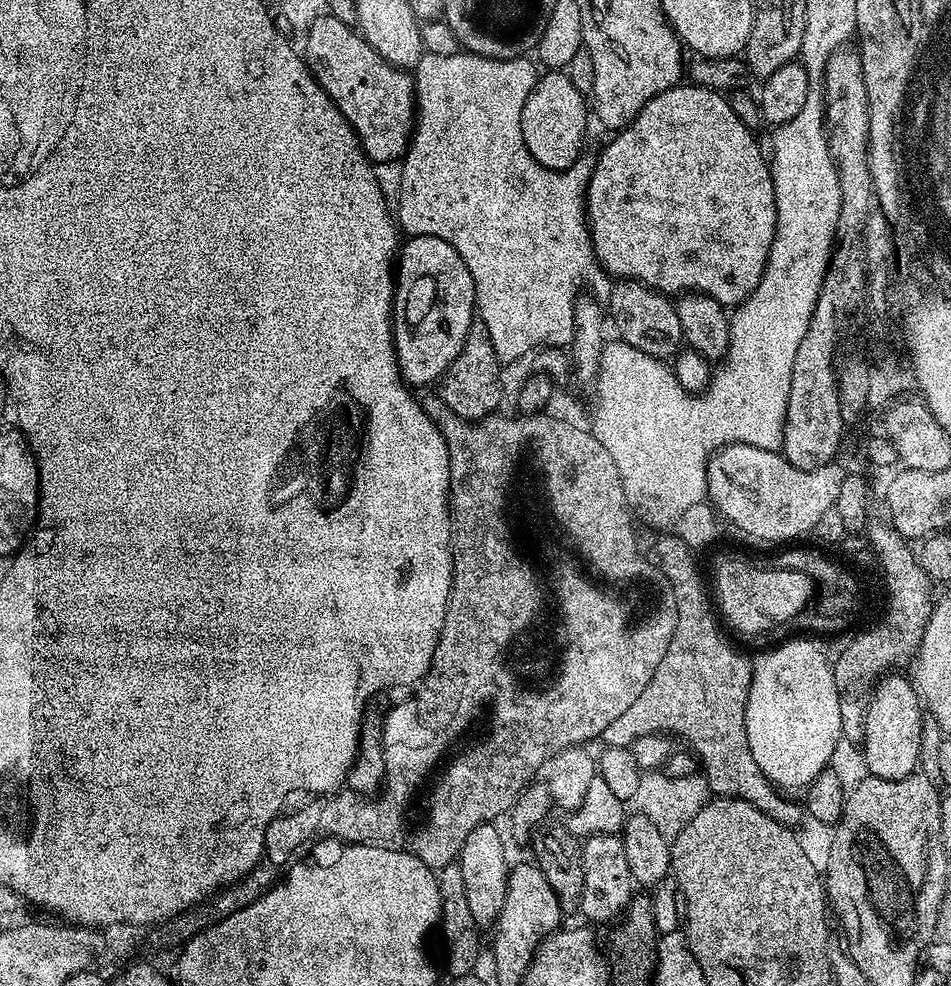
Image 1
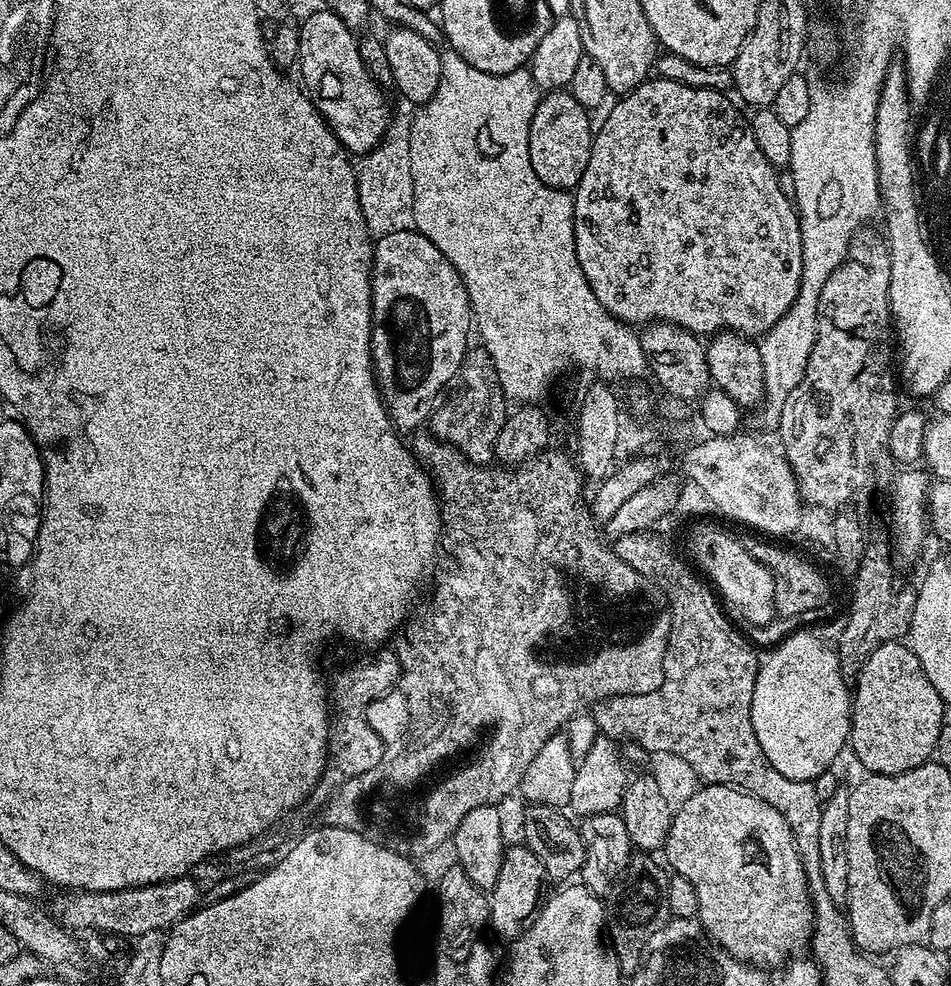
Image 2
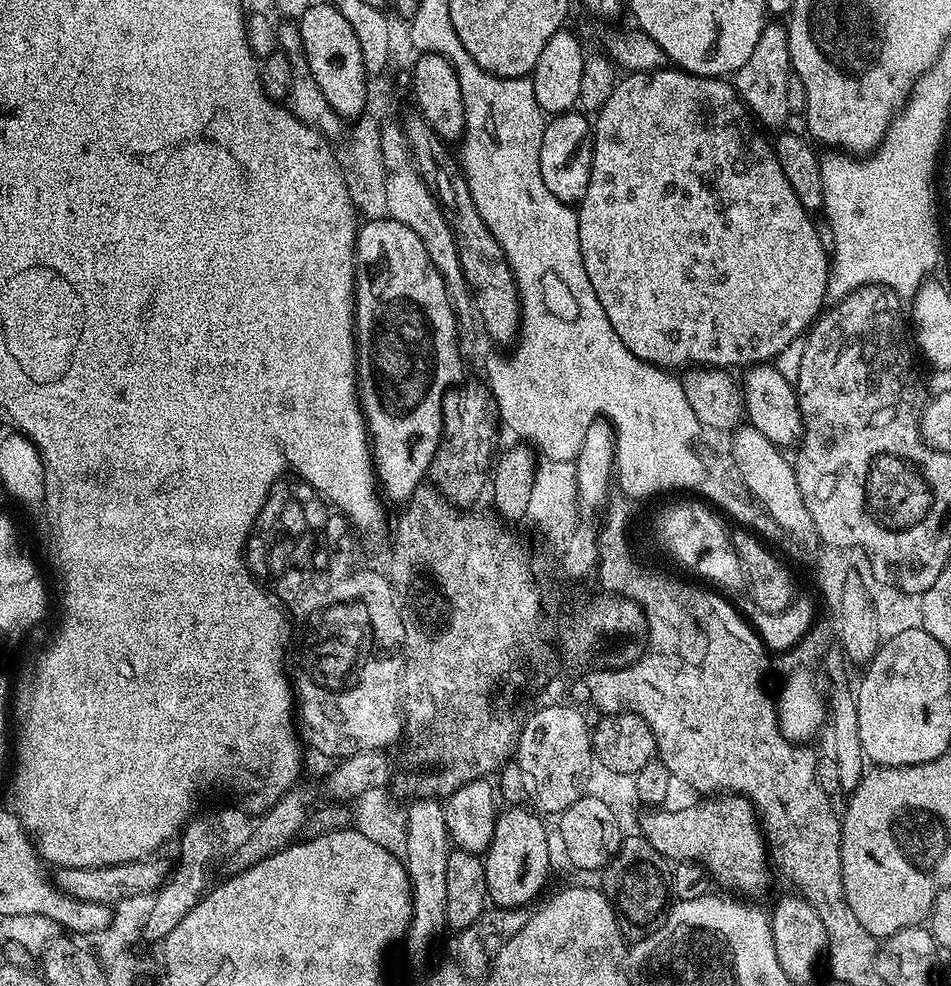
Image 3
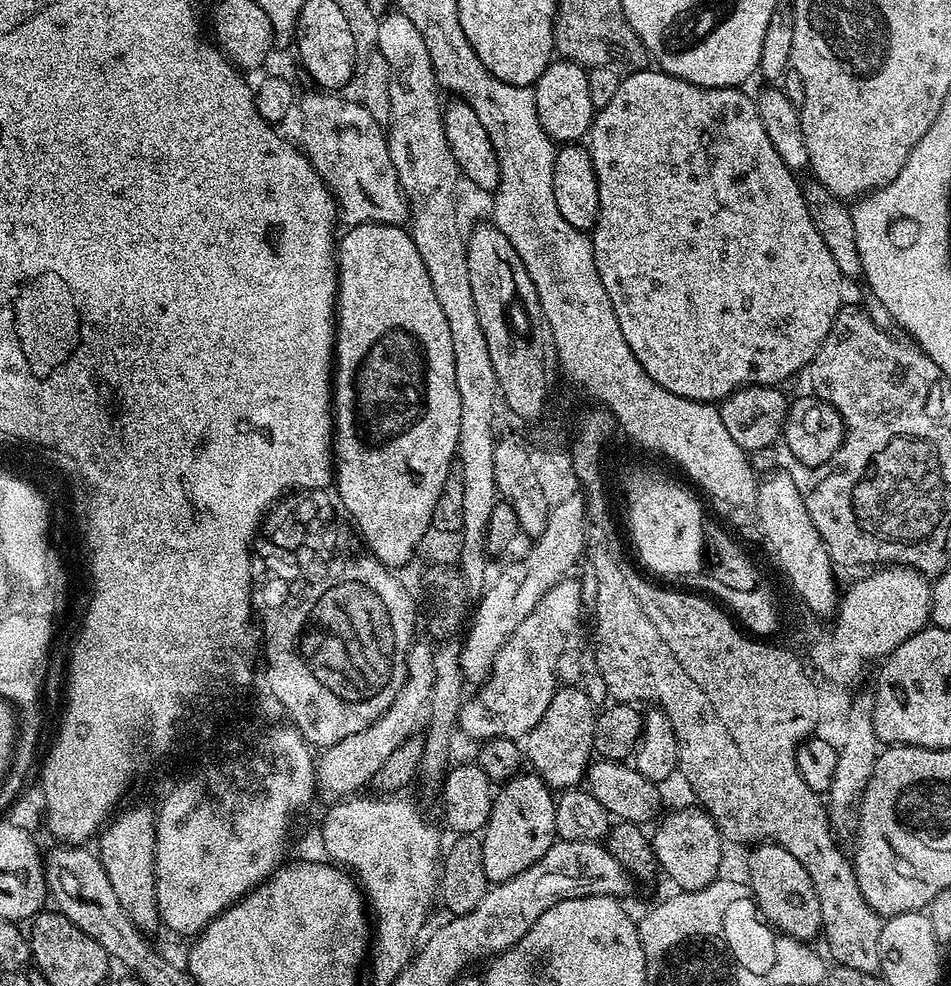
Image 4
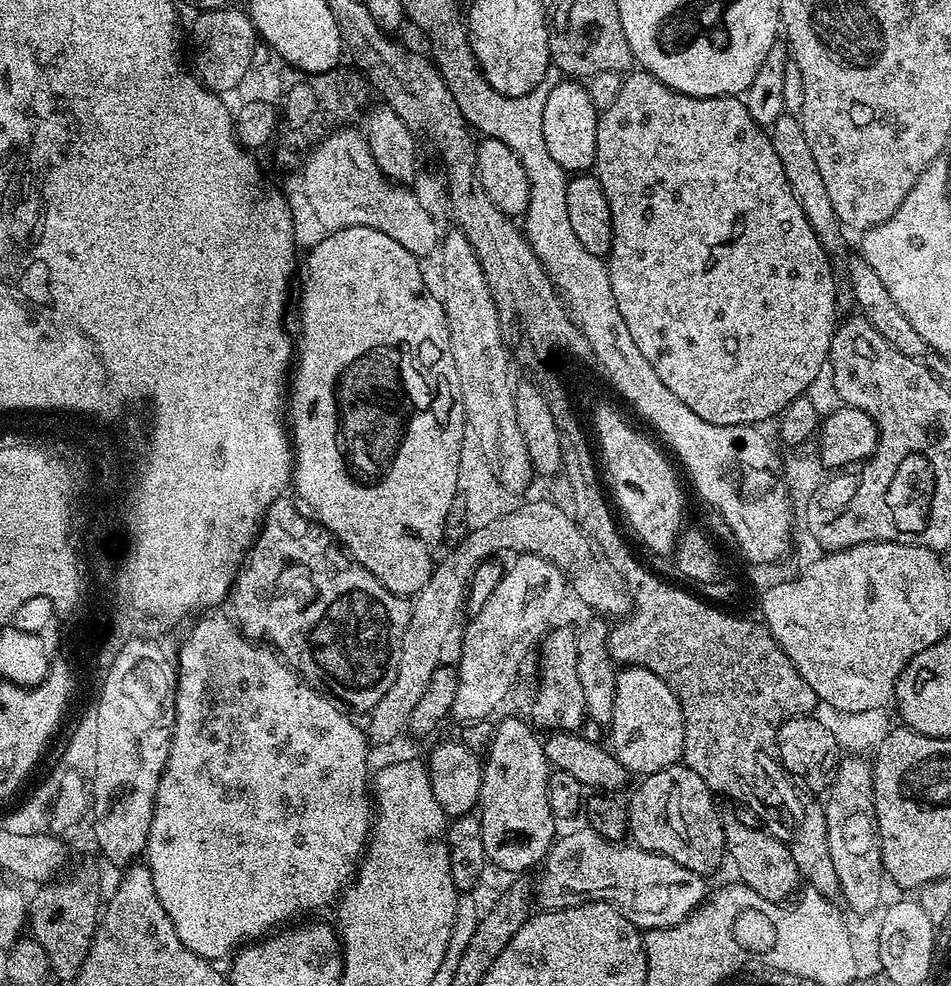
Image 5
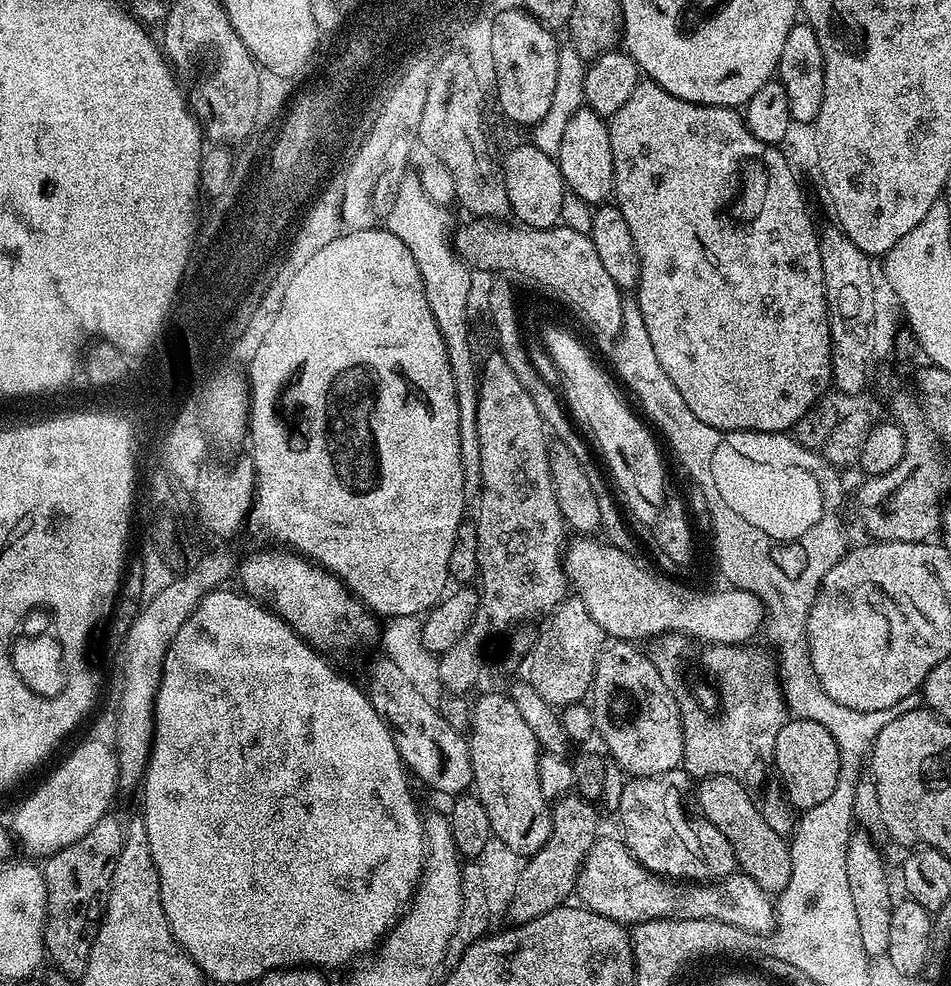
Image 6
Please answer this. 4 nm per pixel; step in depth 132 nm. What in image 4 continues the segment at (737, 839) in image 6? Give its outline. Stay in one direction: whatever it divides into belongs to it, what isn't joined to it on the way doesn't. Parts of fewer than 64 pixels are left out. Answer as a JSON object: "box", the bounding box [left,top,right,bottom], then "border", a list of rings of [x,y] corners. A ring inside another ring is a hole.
{"box":[749,842,823,942],"border":[[[762,842],[749,852],[749,888],[759,906],[760,915],[777,931],[786,933],[801,942],[810,942],[819,937],[823,929],[821,906],[817,891],[806,868],[792,854],[775,842]]]}

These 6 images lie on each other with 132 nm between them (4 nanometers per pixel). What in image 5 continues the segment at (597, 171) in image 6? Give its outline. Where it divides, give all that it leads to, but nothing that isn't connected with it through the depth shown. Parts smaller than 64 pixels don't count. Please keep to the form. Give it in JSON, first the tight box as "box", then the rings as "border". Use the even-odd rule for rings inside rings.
{"box":[543,78,600,174],"border":[[[564,78],[561,84],[548,89],[546,110],[543,111],[543,134],[546,150],[550,150],[554,162],[569,174],[584,174],[595,165],[598,146],[598,122],[600,117],[587,87],[579,79]]]}

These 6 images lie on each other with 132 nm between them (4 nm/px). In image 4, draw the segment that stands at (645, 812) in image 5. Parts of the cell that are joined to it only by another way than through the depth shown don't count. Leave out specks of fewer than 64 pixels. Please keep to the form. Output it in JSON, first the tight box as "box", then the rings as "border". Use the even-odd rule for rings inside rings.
{"box":[650,806,726,892],"border":[[[699,806],[691,807],[680,808],[668,817],[665,815],[655,825],[656,833],[653,831],[650,836],[659,871],[664,871],[682,892],[702,890],[718,879],[721,875],[720,859],[723,858],[726,847],[719,828],[708,813]]]}

